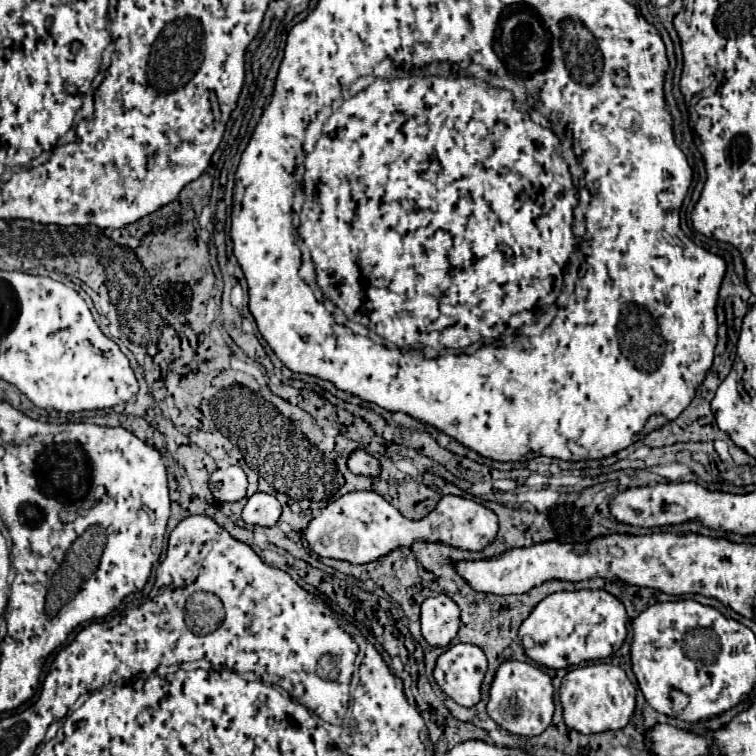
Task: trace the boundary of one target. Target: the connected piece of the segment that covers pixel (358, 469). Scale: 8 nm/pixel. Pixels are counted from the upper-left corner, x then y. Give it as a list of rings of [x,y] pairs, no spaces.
[[[355,448],[353,452],[349,452],[347,468],[351,468],[351,472],[355,472],[357,476],[371,476],[373,478],[373,476],[381,474],[379,460],[361,448]]]

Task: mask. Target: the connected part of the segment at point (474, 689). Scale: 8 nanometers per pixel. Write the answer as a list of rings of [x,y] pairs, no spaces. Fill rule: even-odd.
[[[475,644],[449,646],[435,662],[433,678],[439,688],[465,708],[473,708],[481,700],[481,682],[487,672],[487,658]]]

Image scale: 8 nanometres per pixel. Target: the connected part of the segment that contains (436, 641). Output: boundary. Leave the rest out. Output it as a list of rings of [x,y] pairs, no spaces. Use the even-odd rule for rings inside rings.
[[[429,596],[421,604],[421,632],[431,646],[447,646],[459,630],[459,608],[445,596]]]

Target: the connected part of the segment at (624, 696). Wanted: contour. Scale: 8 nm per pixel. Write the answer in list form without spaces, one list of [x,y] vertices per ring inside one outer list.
[[[591,664],[575,668],[563,678],[559,700],[567,728],[579,734],[621,730],[629,724],[635,712],[635,686],[631,684],[623,668],[613,664]]]

